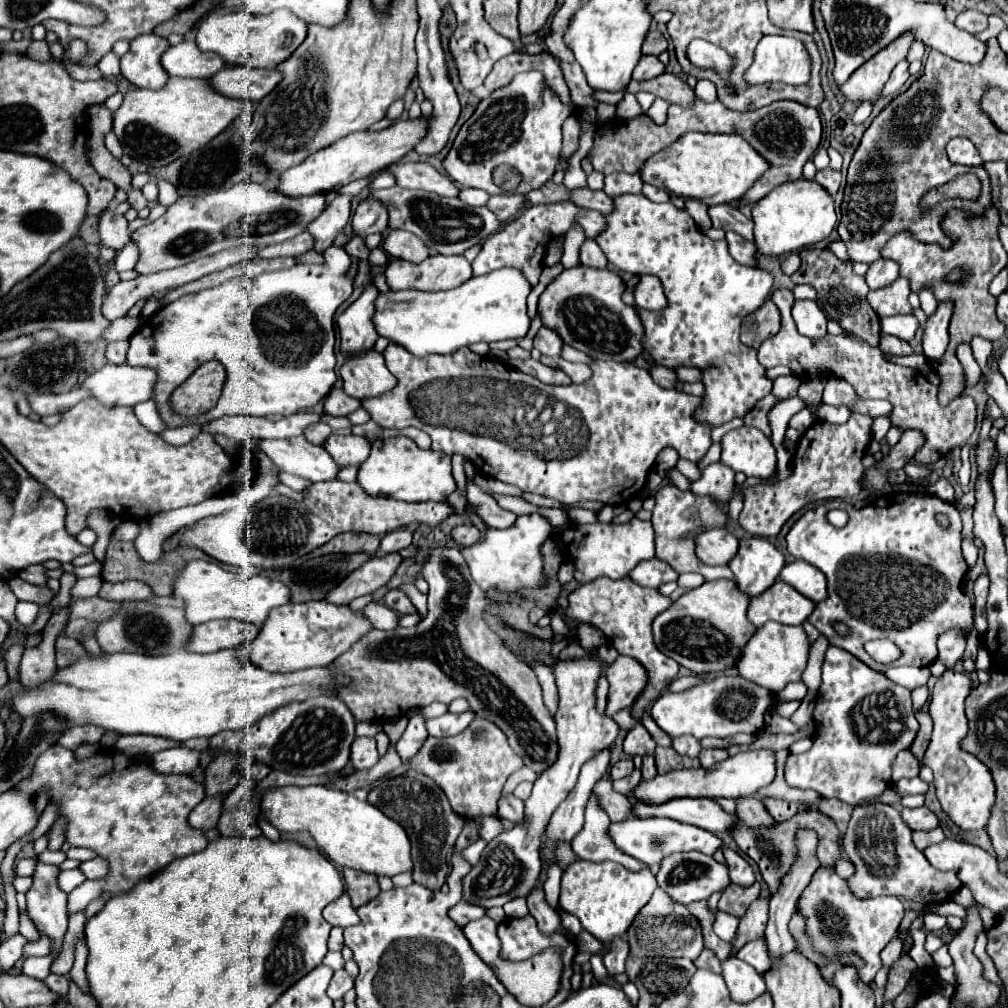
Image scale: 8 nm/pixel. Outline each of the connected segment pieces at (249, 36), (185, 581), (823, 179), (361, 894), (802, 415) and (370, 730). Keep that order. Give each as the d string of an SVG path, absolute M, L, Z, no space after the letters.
M217 8L199 21L197 47L201 51L213 51L231 65L247 65L259 69L271 69L283 63L305 39L307 23L297 19L291 11L251 13L247 9Z
M189 561L185 571L173 581L173 597L183 599L185 619L191 625L205 623L211 619L239 619L261 627L269 609L285 605L289 601L289 589L283 583L269 581L261 575L245 575L237 571L227 571L213 561Z
M825 167L825 169L817 171L815 181L821 183L831 195L835 195L837 189L839 189L839 183L841 183L841 171L835 171L835 169L831 169L831 167Z
M343 869L343 875L345 875L345 883L347 883L347 893L349 893L355 909L369 903L381 891L379 881L373 875L361 875L359 871L349 871L349 869Z
M803 409L803 411L799 411L797 415L793 415L793 417L791 417L789 427L793 427L793 429L797 429L797 431L805 433L805 431L807 431L807 429L809 429L813 423L815 423L813 413L811 413L809 409Z
M357 723L357 727L355 727L357 737L375 737L379 731L383 731L383 727L375 725L375 723Z

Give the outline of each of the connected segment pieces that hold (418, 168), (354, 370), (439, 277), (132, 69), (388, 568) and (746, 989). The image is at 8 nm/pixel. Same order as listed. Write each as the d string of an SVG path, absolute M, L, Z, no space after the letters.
M399 163L387 167L385 171L391 171L397 177L399 187L427 189L443 197L459 197L459 187L429 163Z
M375 349L363 357L349 357L341 367L341 379L345 393L359 401L369 397L381 397L395 389L397 379L385 367L383 355Z
M433 255L415 265L403 259L391 261L385 269L389 289L447 291L455 289L471 277L471 265L463 255Z
M141 35L131 41L131 49L121 57L121 75L135 87L161 89L169 75L161 67L161 55L169 47L159 35Z
M399 553L371 557L359 569L349 573L341 583L333 585L327 591L325 601L333 603L333 605L347 605L349 601L353 601L353 599L357 599L361 595L377 591L379 587L389 583L389 579L393 577L393 573L399 567L401 559L403 557Z
M737 957L723 963L723 979L735 1003L749 1003L765 993L763 977L747 963L741 963Z

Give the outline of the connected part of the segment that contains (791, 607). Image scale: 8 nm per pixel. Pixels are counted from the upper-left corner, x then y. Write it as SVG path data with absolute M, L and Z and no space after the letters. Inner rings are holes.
M777 579L769 591L763 591L761 595L749 599L747 619L761 627L767 621L777 621L783 625L801 625L813 611L813 603L799 595L791 585Z

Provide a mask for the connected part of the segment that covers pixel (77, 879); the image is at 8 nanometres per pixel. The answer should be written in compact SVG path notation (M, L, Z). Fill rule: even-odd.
M73 869L73 871L61 871L59 875L59 885L63 891L71 893L75 887L79 887L87 877L79 871L79 869Z

